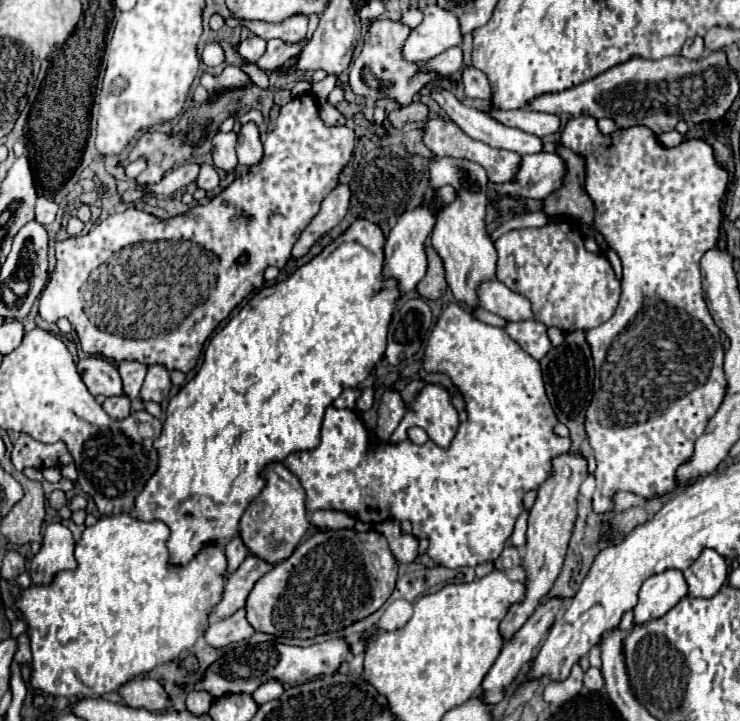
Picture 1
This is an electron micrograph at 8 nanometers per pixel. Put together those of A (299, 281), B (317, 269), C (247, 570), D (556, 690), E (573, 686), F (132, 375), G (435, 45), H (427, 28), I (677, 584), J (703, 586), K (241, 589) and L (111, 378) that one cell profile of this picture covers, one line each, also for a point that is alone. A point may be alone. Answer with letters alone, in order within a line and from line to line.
A B
C K
D E
F
G H
I
J
L

